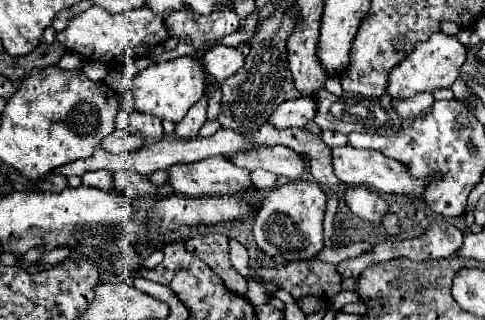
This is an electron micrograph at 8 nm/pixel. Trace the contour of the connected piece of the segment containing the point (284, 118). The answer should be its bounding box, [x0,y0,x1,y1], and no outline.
[268,96,316,128]

